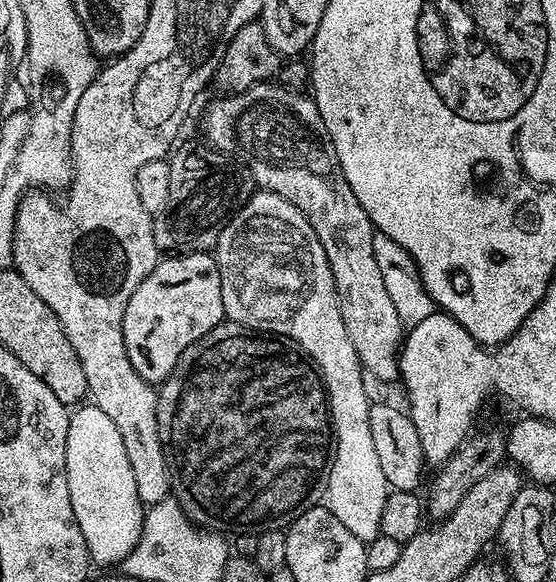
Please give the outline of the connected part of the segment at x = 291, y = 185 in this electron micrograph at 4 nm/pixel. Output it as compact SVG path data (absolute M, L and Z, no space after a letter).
M268 81L244 91L224 94L224 99L215 99L208 105L207 112L203 115L202 138L215 150L242 163L246 174L262 190L277 193L285 197L285 201L301 209L309 225L313 225L313 233L317 233L325 249L325 257L329 257L329 269L333 273L337 301L341 305L341 321L345 321L349 341L353 341L353 349L357 349L357 357L363 370L374 373L376 377L395 381L400 378L399 352L405 338L405 328L397 317L397 308L389 297L389 289L385 289L381 269L377 269L377 232L365 209L361 209L361 201L353 197L349 181L345 181L341 173L333 141L325 129L325 121L321 121L321 113L314 98L307 93L302 95L303 93L302 90L290 91L278 82Z

